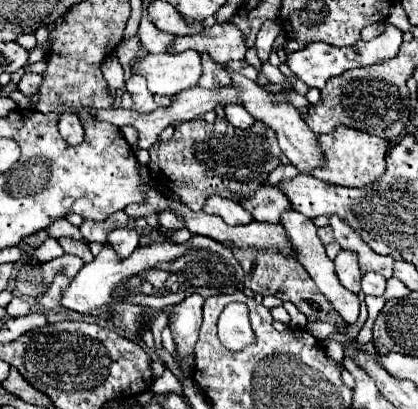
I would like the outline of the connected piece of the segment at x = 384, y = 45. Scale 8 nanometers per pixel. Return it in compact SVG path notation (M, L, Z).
M385 22L385 32L369 42L365 40L359 40L355 46L349 46L349 48L333 48L329 44L321 44L321 42L313 42L313 44L307 44L307 48L299 50L299 52L287 52L287 60L285 64L289 66L289 70L299 78L303 80L307 86L311 88L323 88L325 82L333 76L339 76L351 68L361 68L361 66L371 66L375 62L381 62L381 60L389 60L395 56L395 52L399 52L399 46L401 46L401 30L397 26L391 26L389 22Z

